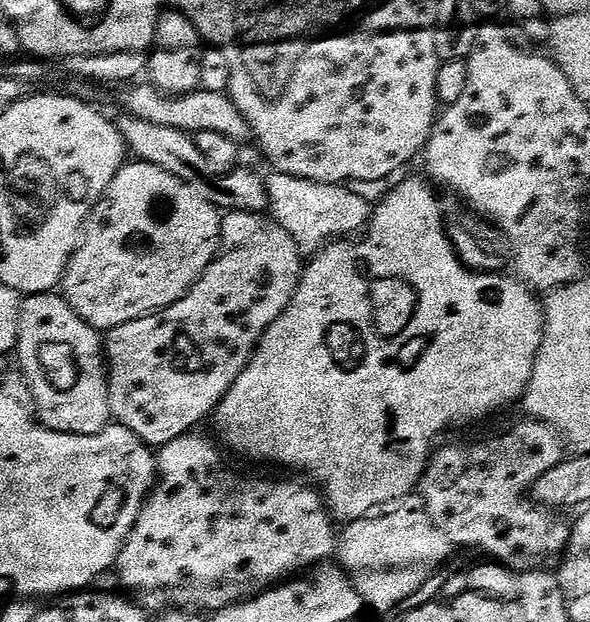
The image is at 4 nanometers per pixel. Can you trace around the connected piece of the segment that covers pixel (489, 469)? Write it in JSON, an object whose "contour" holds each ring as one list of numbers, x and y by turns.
{"contour":[[524,420,513,421,506,429,489,433,478,441,457,441,442,449,440,446,430,456,429,466,419,486,419,497,425,512,450,543,462,545,465,549,478,549,485,553,481,555,508,565,518,574,528,569,546,568,550,564,548,561,560,562,569,547,571,532,570,522,565,522,560,512,548,505,538,505,527,496,536,481,566,456,567,446,561,434,546,421]]}

